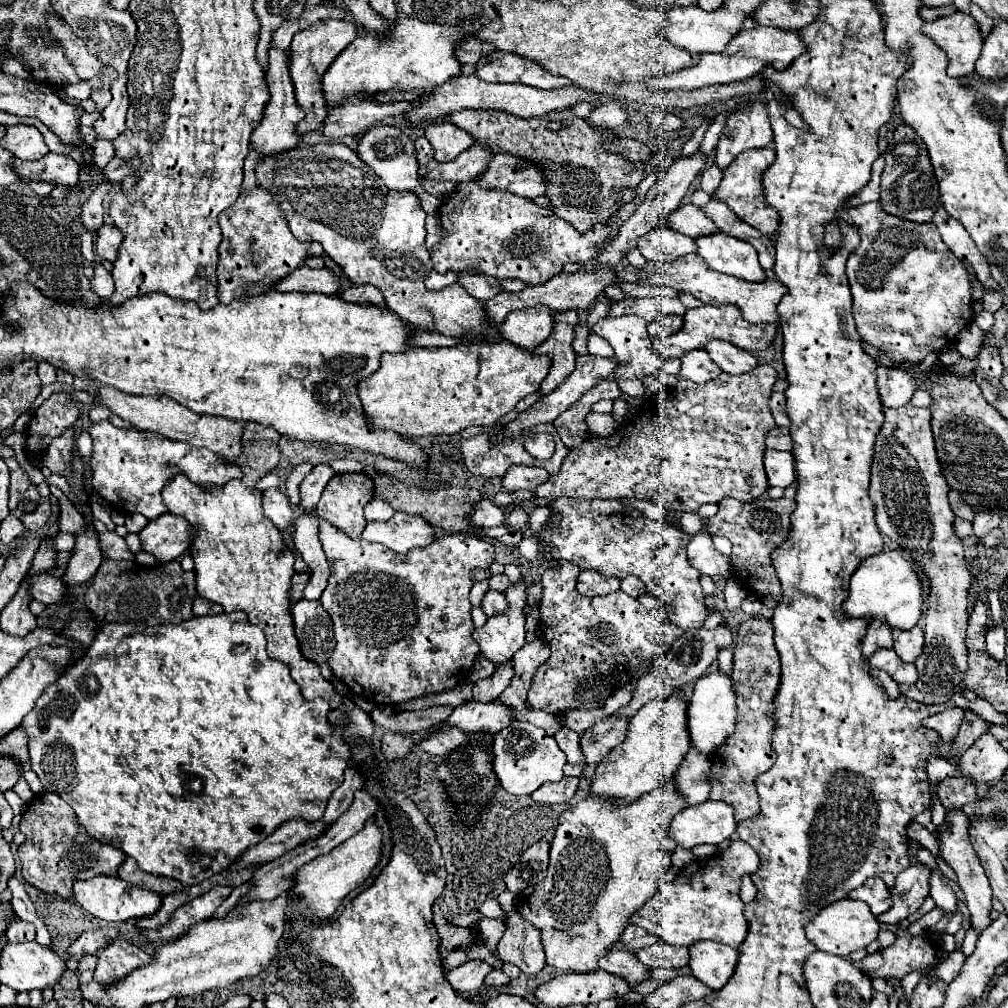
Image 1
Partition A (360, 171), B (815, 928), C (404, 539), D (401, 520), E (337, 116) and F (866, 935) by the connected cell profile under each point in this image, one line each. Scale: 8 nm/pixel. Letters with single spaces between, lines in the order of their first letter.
A
B F
C D
E

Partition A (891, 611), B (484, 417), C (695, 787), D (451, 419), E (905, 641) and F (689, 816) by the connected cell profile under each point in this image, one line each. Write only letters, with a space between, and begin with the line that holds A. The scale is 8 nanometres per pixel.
A
B D
C
E
F

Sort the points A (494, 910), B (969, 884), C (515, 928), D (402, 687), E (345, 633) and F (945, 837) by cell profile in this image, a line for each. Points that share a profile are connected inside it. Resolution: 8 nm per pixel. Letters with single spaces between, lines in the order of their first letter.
A
B F
C
D E

